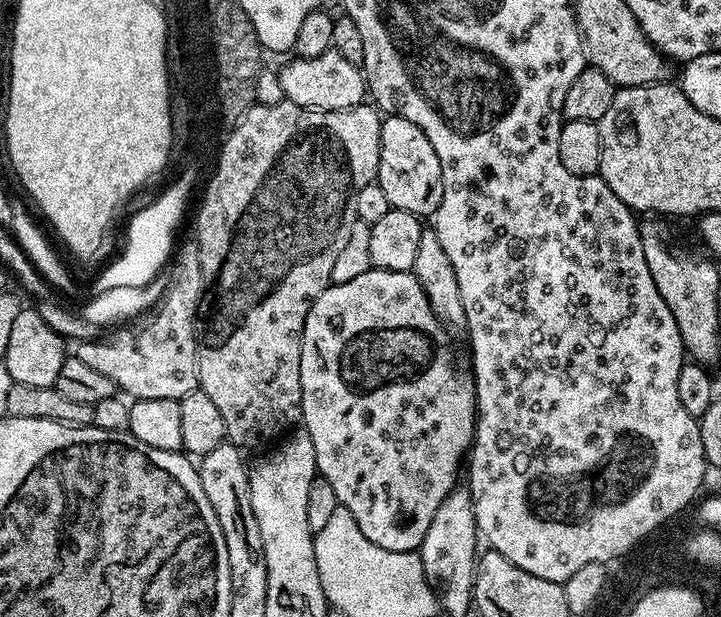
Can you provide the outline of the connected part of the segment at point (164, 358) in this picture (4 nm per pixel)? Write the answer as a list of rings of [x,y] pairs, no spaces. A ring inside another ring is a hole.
[[[188,246],[174,256],[176,273],[171,274],[167,291],[155,309],[156,317],[141,330],[137,336],[127,336],[124,332],[116,332],[105,340],[84,340],[74,354],[101,374],[106,374],[110,382],[116,384],[117,389],[125,397],[132,400],[149,400],[150,398],[182,399],[186,394],[197,391],[200,379],[198,378],[198,358],[196,357],[196,311],[204,293],[204,279],[200,269],[200,253],[195,247]]]

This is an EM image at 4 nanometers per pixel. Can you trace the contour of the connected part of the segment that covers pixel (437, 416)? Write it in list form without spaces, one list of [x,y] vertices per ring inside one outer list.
[[[372,268],[366,274],[358,274],[358,278],[350,278],[350,282],[331,283],[318,298],[312,301],[306,314],[304,332],[300,335],[300,381],[302,382],[302,427],[310,434],[310,442],[314,442],[314,458],[316,471],[326,482],[330,482],[341,508],[354,514],[354,522],[358,522],[358,530],[374,542],[374,546],[382,546],[382,550],[395,552],[414,552],[426,538],[426,530],[430,530],[430,522],[434,522],[434,514],[438,514],[438,506],[458,487],[462,476],[462,465],[469,455],[473,439],[476,435],[476,381],[469,369],[456,368],[456,356],[452,353],[452,340],[449,329],[436,317],[418,278],[411,272],[387,272],[381,268]]]

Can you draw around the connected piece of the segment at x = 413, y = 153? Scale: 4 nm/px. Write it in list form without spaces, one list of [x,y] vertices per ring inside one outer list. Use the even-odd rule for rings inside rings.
[[[385,115],[380,121],[380,157],[375,183],[382,186],[382,194],[386,194],[389,205],[398,210],[410,210],[410,214],[421,218],[431,217],[442,204],[442,166],[438,154],[434,154],[434,146],[430,146],[430,138],[422,134],[414,122],[406,122],[401,116]]]

